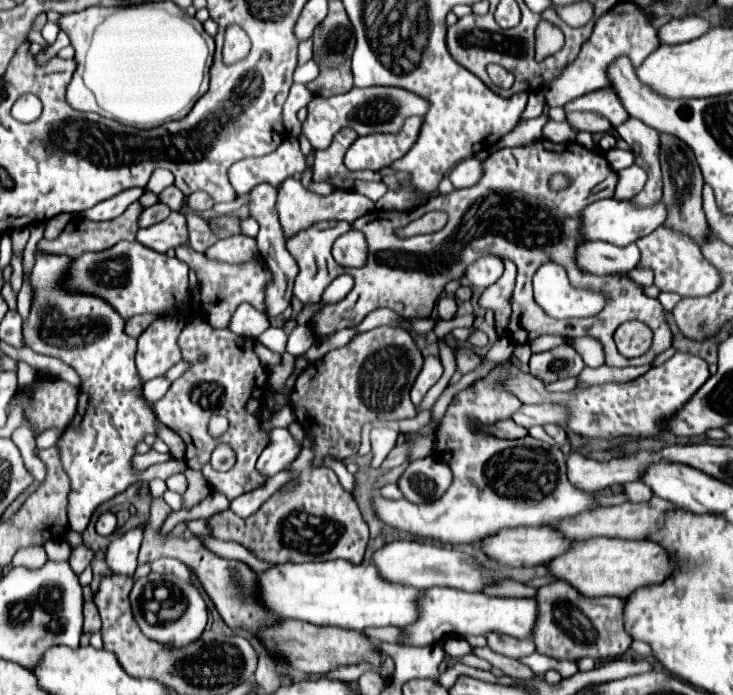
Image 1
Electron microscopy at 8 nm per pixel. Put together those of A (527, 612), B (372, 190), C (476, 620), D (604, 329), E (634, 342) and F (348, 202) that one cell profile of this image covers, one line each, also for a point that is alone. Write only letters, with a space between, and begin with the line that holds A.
A C
B
D
E
F

